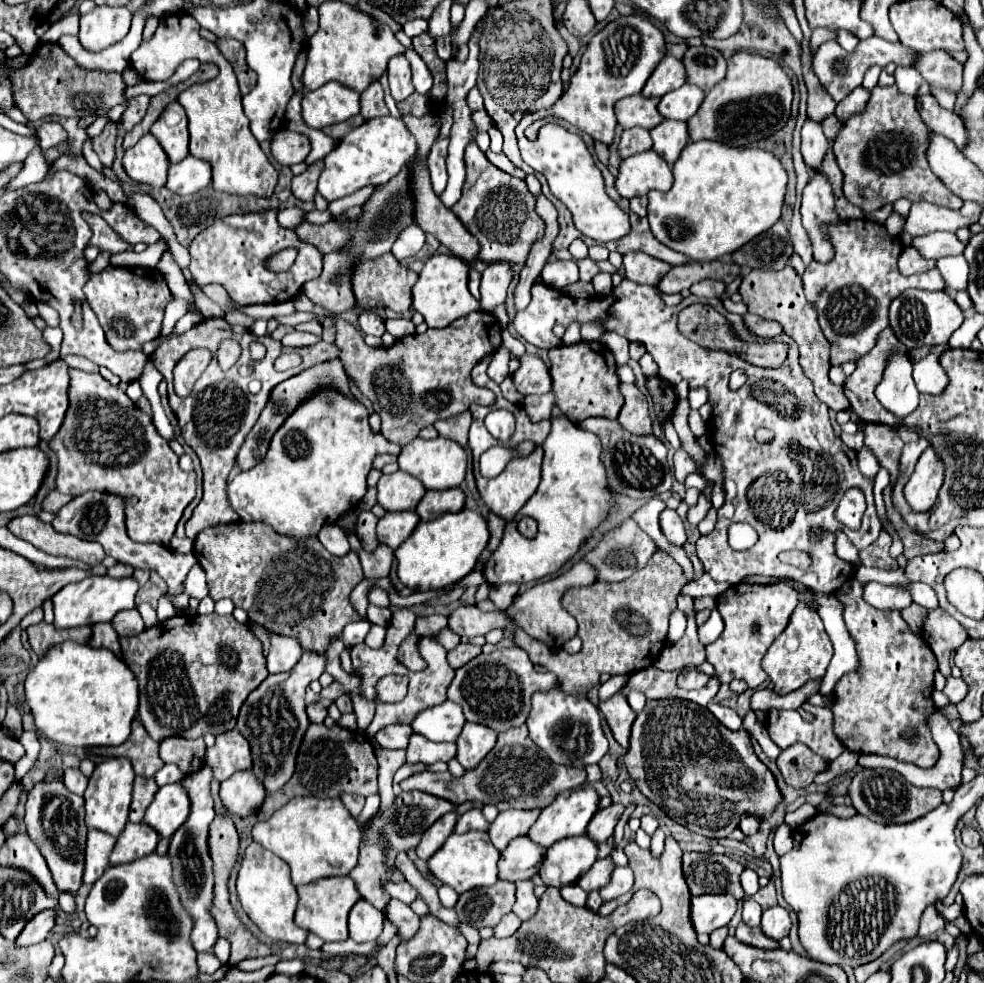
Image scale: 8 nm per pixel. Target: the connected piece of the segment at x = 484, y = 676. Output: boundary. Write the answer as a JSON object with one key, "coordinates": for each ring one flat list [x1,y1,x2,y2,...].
{"coordinates":[[520,646,496,648,490,654,480,654,466,666,456,670,454,680,448,686,446,698,462,706,468,722,476,722,492,728,494,732,506,732,522,726,530,714,530,698,534,692,548,692,560,684,554,672,538,672,530,662,526,650]]}

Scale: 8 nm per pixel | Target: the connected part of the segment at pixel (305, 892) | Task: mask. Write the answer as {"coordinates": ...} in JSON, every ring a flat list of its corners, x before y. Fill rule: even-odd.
{"coordinates":[[344,876,344,878,322,878,322,880,316,880,312,884,298,886,298,898,300,900,298,900,294,922,300,928,310,930,312,934,316,934,328,942,348,940,348,914,350,914,352,906,360,900,358,890,354,888,354,882,348,876]]}

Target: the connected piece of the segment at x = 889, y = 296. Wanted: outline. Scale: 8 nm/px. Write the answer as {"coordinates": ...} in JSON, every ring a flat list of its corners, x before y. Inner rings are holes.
{"coordinates":[[868,218,836,222,828,226,828,242,834,248,834,258,826,264,812,260,806,266,802,280,808,300,818,308,820,328,832,344,832,364,840,366,842,362,858,360,864,352,872,350,876,344,876,334,888,326,888,306,898,294,908,288,946,288,938,268,914,276,900,274,898,258,902,254,902,244,896,236,888,234,884,224]]}

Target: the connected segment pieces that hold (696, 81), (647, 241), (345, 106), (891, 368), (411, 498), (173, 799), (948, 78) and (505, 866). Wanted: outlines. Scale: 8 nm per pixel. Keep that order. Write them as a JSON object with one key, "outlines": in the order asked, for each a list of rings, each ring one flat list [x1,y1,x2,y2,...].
{"outlines":[[[690,46,684,54,684,68,688,82,708,92,726,74,726,58,722,52,708,46]],[[630,214,630,220,632,220,632,230,630,230,624,238,610,242,610,244,612,244,612,246,608,244,610,250,616,250,616,252,620,252,620,254,626,254,626,252,630,252,630,250,642,250,642,252,646,252,648,256,654,256,654,258,670,264,670,266,684,266,684,264,690,262,688,256,684,256,684,254,680,254,680,252,674,252,674,250,670,250,668,246,660,244,660,242,654,238,654,234,650,232,646,218,640,218,640,216,636,216,636,214]],[[328,82,314,92,304,92,302,118,310,128,340,124,360,112,360,94,338,82]],[[890,352,886,358,882,382,876,388,876,398,892,414,906,416,908,412,916,410,918,396,920,392,916,390,912,378,912,362,908,358,908,352]],[[394,472,390,476,382,474,378,480,378,504,386,512,404,512,404,510,414,510,422,496,426,494,424,486,416,482,410,474,404,472]],[[166,784,156,792,142,822,154,828,160,838,170,838,188,818,188,806,188,796,180,784]],[[938,50,932,54,920,54,920,66,916,66,918,72,924,76,930,86,946,88,954,94,962,90,962,76,964,76,964,64,952,58,948,52]],[[520,836,512,840,502,852,498,862,498,878,508,882,532,878,538,872,542,858,544,858,544,848,536,846,530,838]]]}

